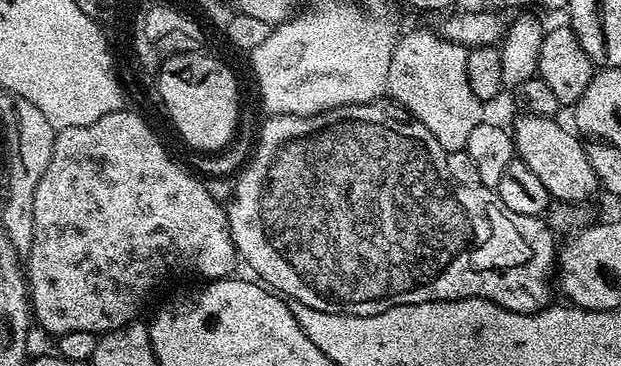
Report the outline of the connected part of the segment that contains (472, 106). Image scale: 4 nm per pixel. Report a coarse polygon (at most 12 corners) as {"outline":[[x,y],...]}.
{"outline":[[439,32],[399,38],[387,96],[445,152],[485,118],[468,49]]}

